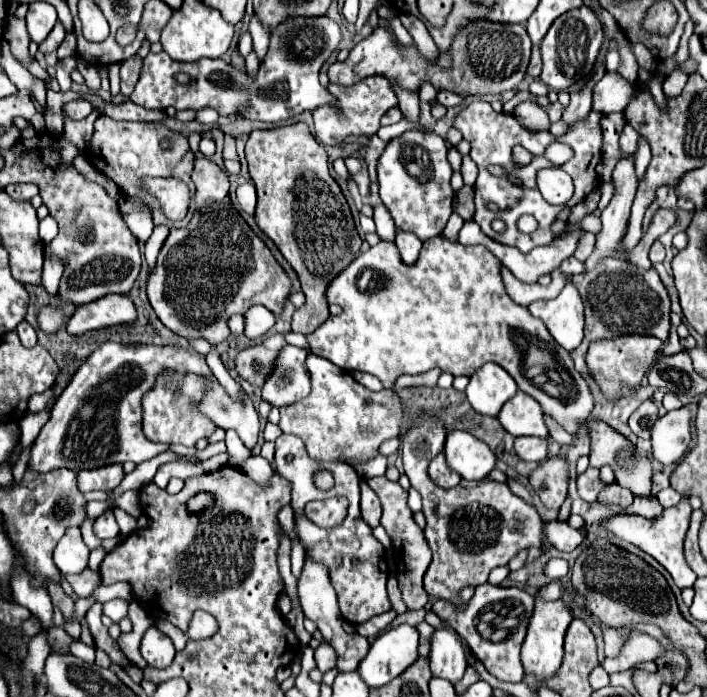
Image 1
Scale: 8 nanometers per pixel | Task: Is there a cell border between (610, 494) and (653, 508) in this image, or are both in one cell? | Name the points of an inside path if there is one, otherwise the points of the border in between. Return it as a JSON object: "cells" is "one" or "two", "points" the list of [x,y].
{"cells":"two","points":[[607,505],[621,505],[621,507],[628,508],[633,504],[634,496]]}

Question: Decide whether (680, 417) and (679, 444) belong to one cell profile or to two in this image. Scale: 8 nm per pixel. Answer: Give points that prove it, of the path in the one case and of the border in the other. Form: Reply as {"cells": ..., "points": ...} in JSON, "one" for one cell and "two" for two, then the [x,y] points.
{"cells":"one","points":[[676,432]]}

